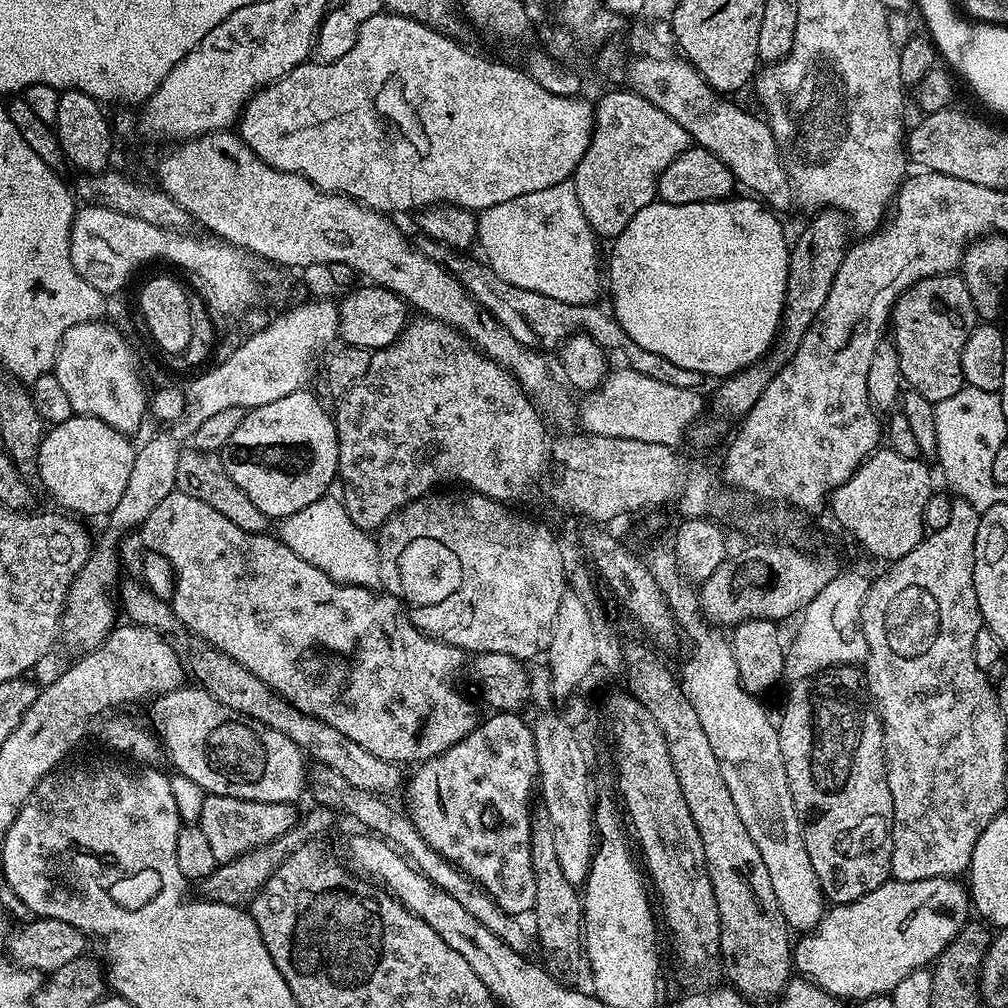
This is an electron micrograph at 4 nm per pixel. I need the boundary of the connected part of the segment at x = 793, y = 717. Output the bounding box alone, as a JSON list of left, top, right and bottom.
[778,664,894,905]

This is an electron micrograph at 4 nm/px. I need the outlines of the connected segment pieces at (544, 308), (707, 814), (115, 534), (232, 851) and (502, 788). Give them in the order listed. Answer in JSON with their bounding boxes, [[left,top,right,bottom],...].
[[415,235,706,389],[626,648,794,997],[59,430,182,654],[199,795,298,865],[406,712,538,918]]

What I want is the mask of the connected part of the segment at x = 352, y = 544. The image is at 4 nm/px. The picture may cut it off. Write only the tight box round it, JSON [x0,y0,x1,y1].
[279,494,382,588]

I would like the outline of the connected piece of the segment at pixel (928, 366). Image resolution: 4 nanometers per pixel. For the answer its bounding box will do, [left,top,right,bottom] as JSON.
[890,275,977,402]

